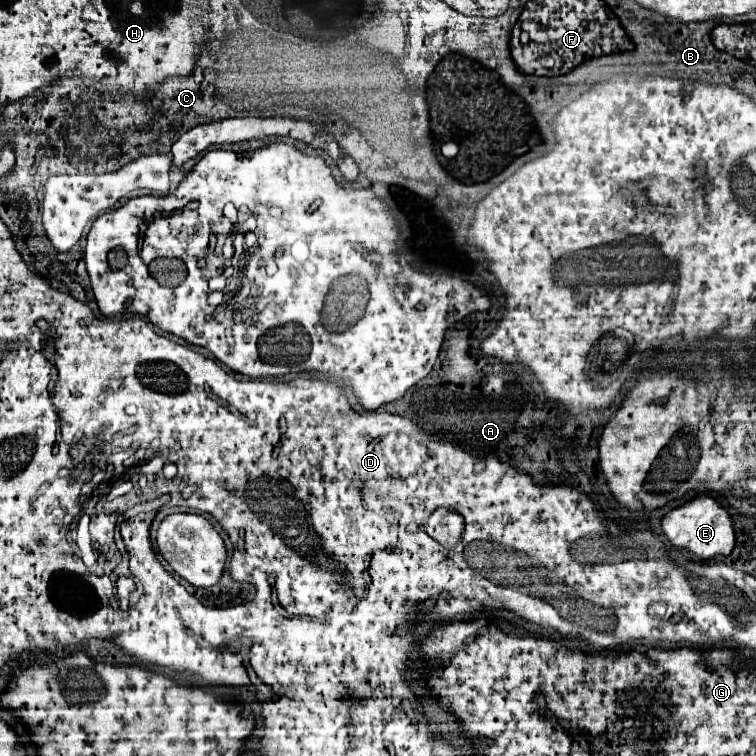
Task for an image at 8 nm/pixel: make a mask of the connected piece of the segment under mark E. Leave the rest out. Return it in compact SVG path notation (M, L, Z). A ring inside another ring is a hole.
M698 496L688 504L668 512L662 520L662 532L678 550L688 550L692 556L710 560L714 556L728 556L734 548L734 530L728 512L710 496Z

